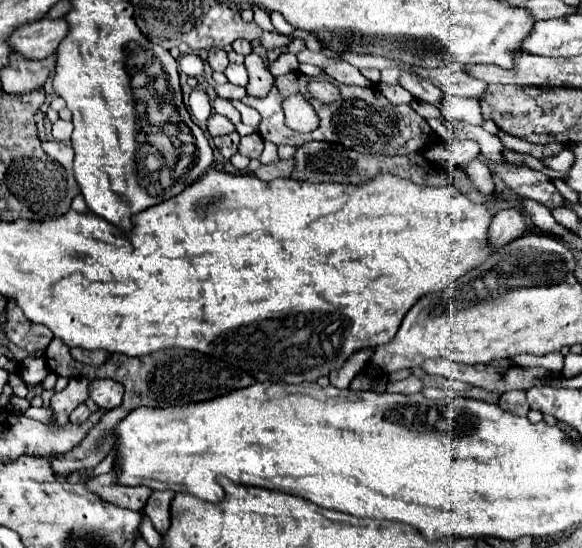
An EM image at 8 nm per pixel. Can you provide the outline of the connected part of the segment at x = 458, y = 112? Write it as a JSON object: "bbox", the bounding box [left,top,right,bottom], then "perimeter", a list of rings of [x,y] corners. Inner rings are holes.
{"bbox":[438,96,482,124],"perimeter":[[[444,96],[438,104],[444,120],[448,122],[468,122],[468,124],[482,124],[482,112],[480,112],[480,102],[472,98],[462,98],[462,96]]]}

